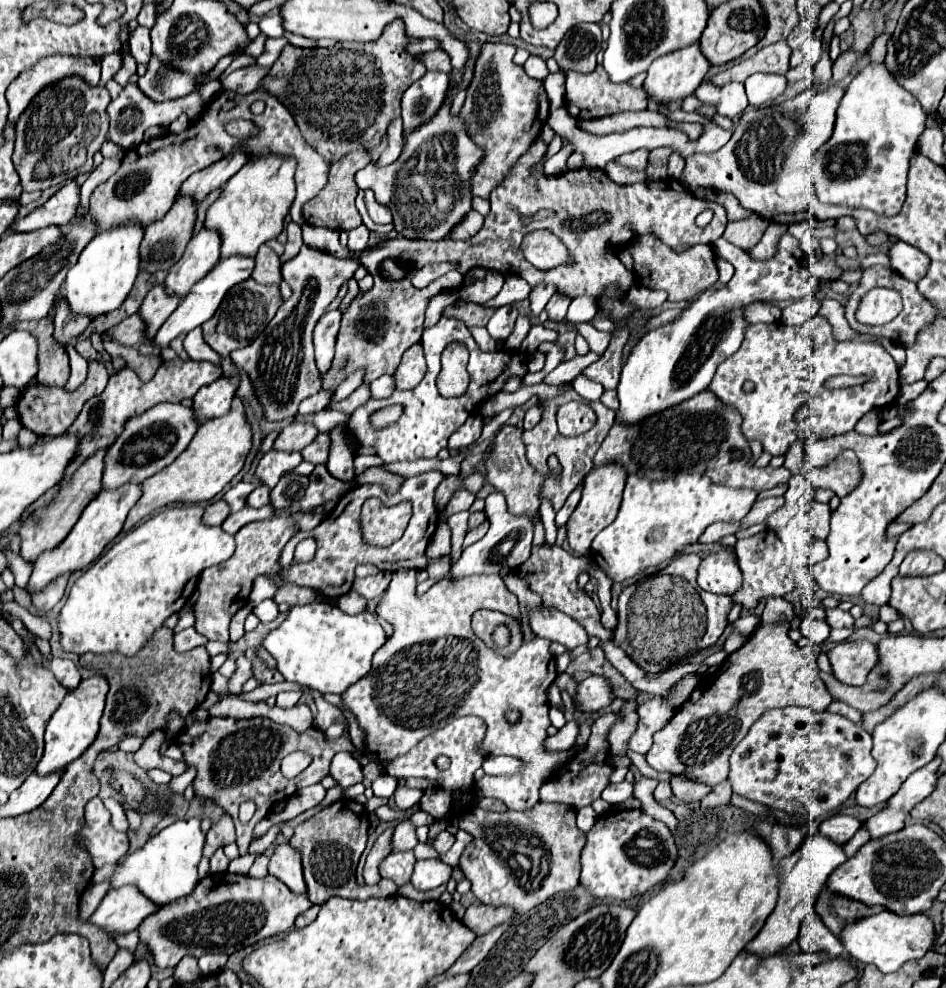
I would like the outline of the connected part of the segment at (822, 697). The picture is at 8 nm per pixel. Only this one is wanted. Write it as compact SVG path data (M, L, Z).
M760 624L740 650L732 652L714 674L706 674L700 680L692 698L688 698L676 710L674 718L654 734L654 746L646 754L654 770L716 786L728 778L728 758L732 750L766 710L806 706L822 712L830 706L832 696L820 678L816 662L822 646L800 648L788 638L788 628L788 624L776 624L772 628Z

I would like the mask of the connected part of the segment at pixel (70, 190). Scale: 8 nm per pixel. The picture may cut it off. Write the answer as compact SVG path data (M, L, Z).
M72 180L64 184L46 204L38 206L34 212L18 220L10 230L12 232L32 232L32 230L40 230L50 224L66 226L72 218L76 218L78 204L80 204L80 186Z

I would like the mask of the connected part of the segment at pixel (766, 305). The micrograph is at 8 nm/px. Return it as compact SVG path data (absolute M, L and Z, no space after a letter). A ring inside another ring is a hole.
M752 302L744 306L744 320L746 322L778 322L780 308L770 302Z

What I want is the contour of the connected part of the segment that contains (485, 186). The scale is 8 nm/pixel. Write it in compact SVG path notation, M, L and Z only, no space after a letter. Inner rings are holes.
M482 44L474 64L472 82L466 88L464 106L458 114L472 142L476 142L480 150L484 150L484 158L470 178L472 196L490 196L490 192L506 178L508 170L512 170L512 162L516 162L516 158L520 158L520 154L524 154L524 150L528 150L528 146L538 138L550 114L550 102L544 92L542 80L530 78L522 66L514 64L514 54L516 46L512 44Z

